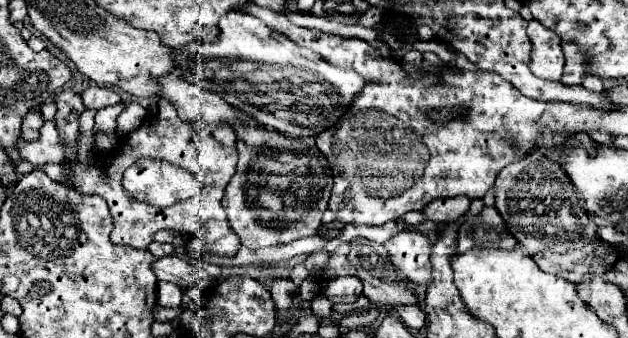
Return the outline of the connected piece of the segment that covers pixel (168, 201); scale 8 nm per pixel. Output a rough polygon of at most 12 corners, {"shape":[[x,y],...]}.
{"shape":[[138,159],[122,185],[134,199],[170,207],[202,183],[168,161]]}

